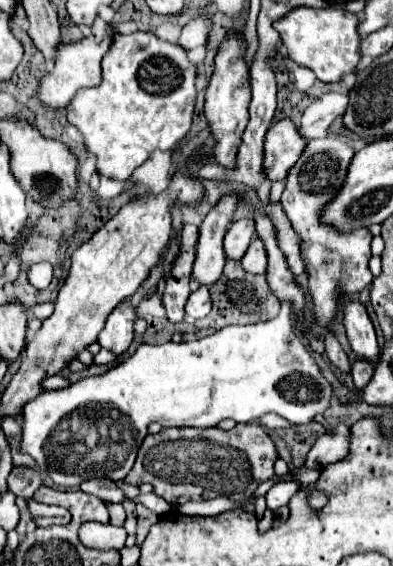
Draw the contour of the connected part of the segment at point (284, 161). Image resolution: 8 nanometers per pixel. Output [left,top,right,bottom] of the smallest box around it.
[263,120,305,182]

